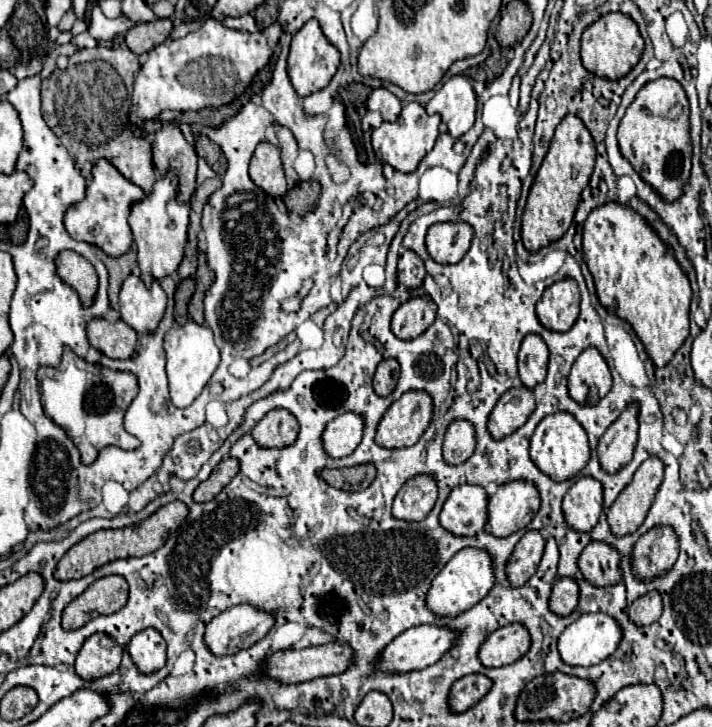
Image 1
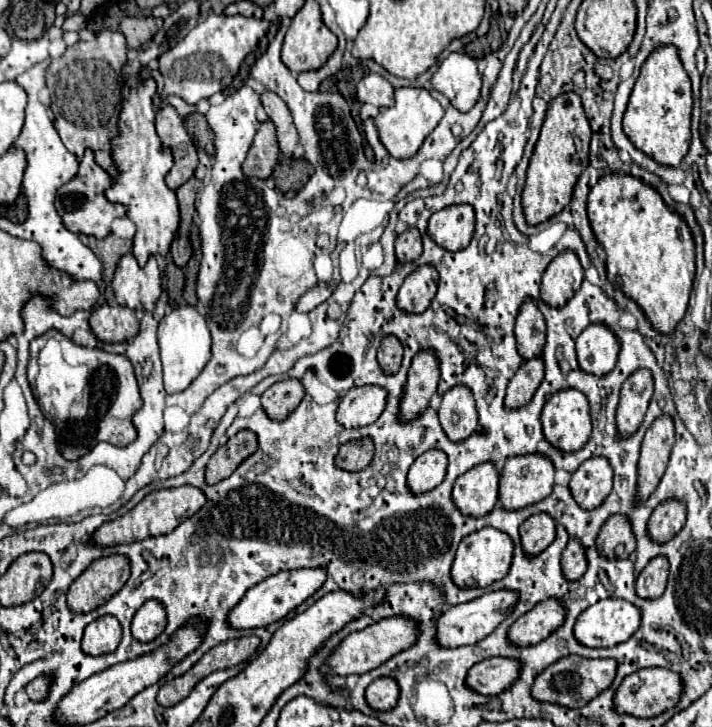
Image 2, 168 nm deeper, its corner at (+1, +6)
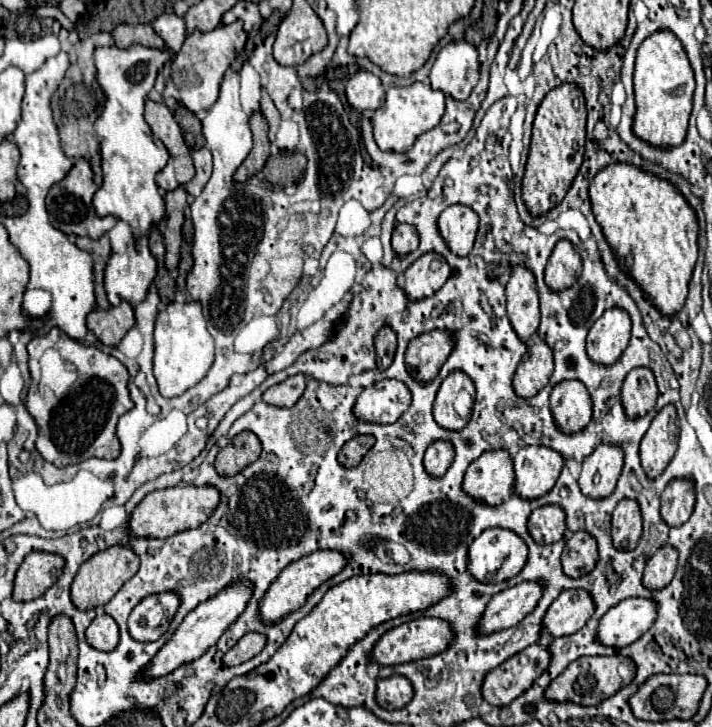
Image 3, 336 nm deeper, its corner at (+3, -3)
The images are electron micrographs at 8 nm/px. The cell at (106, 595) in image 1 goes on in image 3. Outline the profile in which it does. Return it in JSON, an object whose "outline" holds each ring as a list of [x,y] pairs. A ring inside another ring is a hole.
{"outline":[[[113,545],[107,547],[105,551],[95,553],[93,557],[89,557],[77,571],[73,585],[71,585],[71,599],[75,603],[77,609],[85,611],[85,609],[99,609],[103,607],[119,589],[125,581],[129,581],[139,569],[139,557],[133,553],[131,547],[125,545]]]}

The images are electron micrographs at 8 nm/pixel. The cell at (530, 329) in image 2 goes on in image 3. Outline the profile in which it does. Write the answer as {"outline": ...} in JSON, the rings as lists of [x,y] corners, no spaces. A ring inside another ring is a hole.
{"outline":[[[513,265],[505,285],[507,315],[517,335],[527,343],[539,327],[539,293],[535,275],[525,265]]]}

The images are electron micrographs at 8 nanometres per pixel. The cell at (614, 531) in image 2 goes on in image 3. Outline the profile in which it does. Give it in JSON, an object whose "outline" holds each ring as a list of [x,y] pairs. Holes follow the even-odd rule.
{"outline":[[[623,499],[613,511],[613,543],[617,549],[635,549],[641,537],[641,509],[633,499]]]}

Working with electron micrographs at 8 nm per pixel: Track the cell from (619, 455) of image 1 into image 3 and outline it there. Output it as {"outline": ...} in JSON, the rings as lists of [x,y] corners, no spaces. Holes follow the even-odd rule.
{"outline":[[[649,367],[633,369],[623,381],[621,399],[629,417],[641,417],[649,409],[653,409],[657,401],[657,385],[653,371]]]}

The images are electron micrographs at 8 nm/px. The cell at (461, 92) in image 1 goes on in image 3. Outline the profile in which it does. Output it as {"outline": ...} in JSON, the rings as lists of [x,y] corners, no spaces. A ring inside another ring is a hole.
{"outline":[[[465,39],[451,41],[445,45],[429,73],[431,87],[451,95],[453,99],[467,99],[479,79],[477,49]]]}

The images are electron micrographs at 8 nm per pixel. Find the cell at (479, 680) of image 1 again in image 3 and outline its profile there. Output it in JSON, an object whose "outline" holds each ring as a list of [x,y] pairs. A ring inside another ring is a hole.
{"outline":[[[533,643],[519,651],[483,681],[483,699],[495,707],[505,707],[525,693],[549,667],[549,645]]]}

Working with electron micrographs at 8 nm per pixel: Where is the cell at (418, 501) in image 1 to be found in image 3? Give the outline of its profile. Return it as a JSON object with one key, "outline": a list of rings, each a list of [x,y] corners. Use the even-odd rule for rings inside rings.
{"outline":[[[437,439],[433,441],[427,451],[425,451],[425,469],[429,475],[433,477],[441,477],[449,465],[453,463],[453,457],[455,457],[455,451],[453,451],[453,445],[449,441],[443,441],[443,439]]]}

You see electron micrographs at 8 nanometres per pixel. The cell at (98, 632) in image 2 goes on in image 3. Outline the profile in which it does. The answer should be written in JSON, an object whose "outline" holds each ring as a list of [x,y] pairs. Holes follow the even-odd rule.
{"outline":[[[99,613],[87,627],[87,643],[99,651],[113,651],[119,643],[119,627],[107,613]]]}

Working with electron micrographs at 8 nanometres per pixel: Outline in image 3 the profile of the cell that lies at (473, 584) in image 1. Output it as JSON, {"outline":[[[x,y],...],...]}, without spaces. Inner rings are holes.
{"outline":[[[503,527],[485,529],[469,547],[469,571],[477,581],[499,583],[513,579],[527,561],[525,541]]]}

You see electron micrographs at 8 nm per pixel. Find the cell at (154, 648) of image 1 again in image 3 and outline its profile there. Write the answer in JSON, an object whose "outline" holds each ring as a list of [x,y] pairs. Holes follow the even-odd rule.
{"outline":[[[173,591],[147,595],[129,615],[127,625],[131,637],[137,641],[157,641],[169,629],[169,621],[179,605],[181,597]]]}

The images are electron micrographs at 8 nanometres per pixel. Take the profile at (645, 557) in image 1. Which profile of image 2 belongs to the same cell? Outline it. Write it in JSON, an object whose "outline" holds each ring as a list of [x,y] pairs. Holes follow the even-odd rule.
{"outline":[[[677,500],[659,504],[647,524],[647,530],[655,542],[669,542],[685,524],[685,506]]]}

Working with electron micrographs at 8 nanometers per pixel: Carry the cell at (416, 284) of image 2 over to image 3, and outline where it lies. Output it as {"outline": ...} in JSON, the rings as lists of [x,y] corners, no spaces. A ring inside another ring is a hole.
{"outline":[[[437,253],[421,255],[407,271],[405,271],[405,293],[409,299],[423,299],[431,297],[443,283],[449,279],[449,265]]]}

